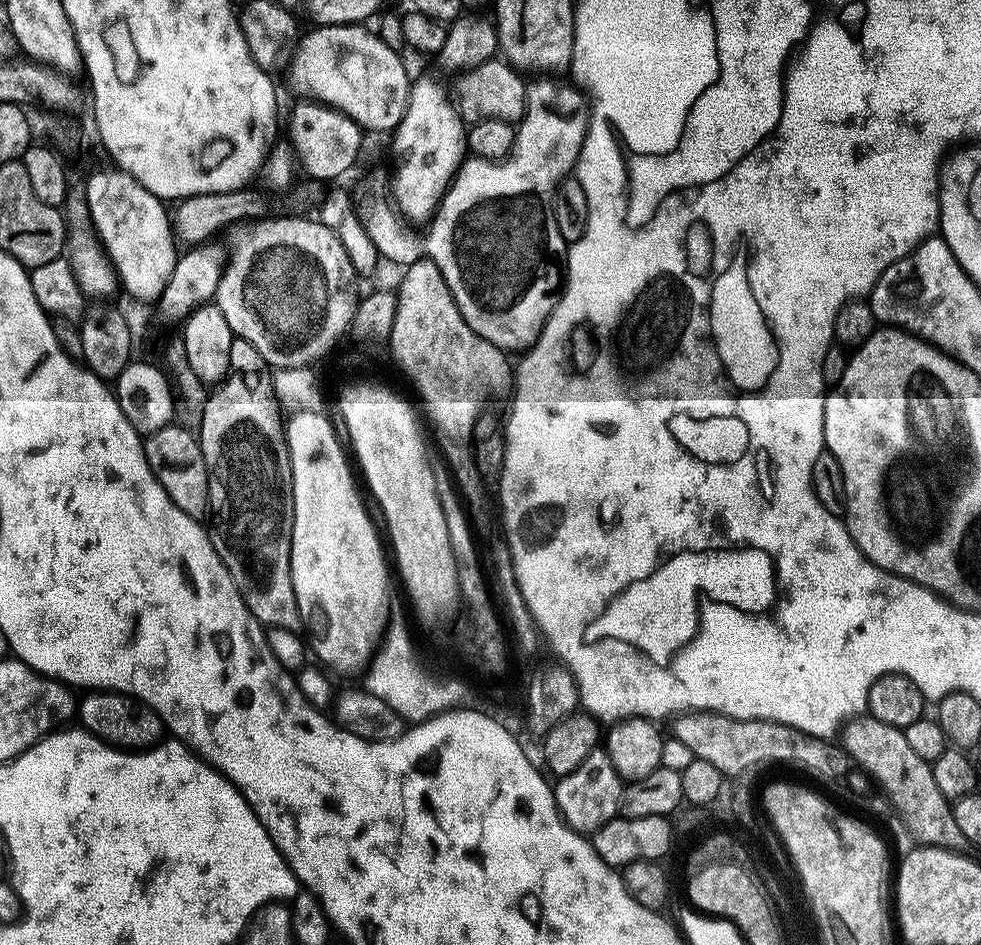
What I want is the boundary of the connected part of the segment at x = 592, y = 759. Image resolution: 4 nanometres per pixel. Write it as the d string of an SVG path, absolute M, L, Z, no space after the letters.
M598 746L588 755L586 762L578 766L578 770L555 781L554 791L564 823L569 824L575 832L591 834L606 822L616 819L620 810L620 795L624 793L624 784L607 751Z

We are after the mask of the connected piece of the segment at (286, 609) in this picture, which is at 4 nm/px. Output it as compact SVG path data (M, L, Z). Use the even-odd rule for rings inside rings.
M239 338L233 339L228 372L209 391L198 429L202 458L208 471L206 527L214 550L218 550L218 558L222 558L230 578L234 578L238 594L242 594L253 620L263 624L265 629L281 628L300 632L302 628L300 611L294 594L290 566L294 518L292 463L288 457L288 443L282 429L282 418L280 420L276 410L273 373L273 369L262 358L262 354L258 354L258 350L250 346L250 342Z

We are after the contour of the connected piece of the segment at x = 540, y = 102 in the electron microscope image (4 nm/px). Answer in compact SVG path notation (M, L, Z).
M536 80L527 85L528 105L524 111L524 117L518 121L516 129L516 141L510 150L510 154L503 160L484 160L481 156L473 155L465 159L464 162L456 169L456 175L453 176L451 183L448 185L447 192L440 199L430 223L427 225L428 237L424 240L424 248L427 259L434 261L438 270L442 270L442 278L446 278L446 286L450 286L454 302L466 318L470 330L486 342L494 346L511 350L511 348L520 348L527 350L536 343L540 331L544 329L544 324L550 318L554 306L560 300L560 294L564 290L566 283L566 269L568 267L568 250L569 245L565 244L562 234L558 234L558 222L554 222L554 210L552 209L552 195L556 192L561 180L569 175L576 167L576 160L580 156L580 151L584 145L584 139L588 133L588 118L590 115L590 100L587 95L575 83L563 84L560 80Z

